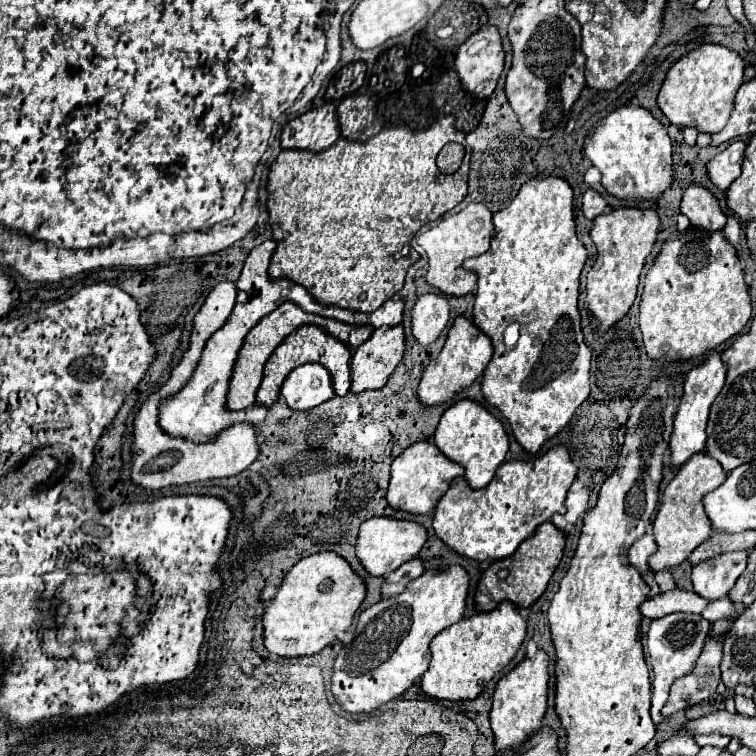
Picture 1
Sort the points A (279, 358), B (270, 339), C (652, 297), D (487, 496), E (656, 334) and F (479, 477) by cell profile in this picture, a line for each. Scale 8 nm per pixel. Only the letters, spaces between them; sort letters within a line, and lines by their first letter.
A
B
C E
D
F

